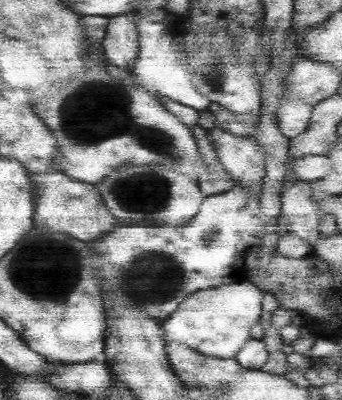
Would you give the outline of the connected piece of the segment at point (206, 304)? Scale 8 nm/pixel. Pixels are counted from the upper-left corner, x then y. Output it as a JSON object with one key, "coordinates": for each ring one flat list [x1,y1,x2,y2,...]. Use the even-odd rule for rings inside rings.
{"coordinates":[[236,282,228,286,200,290,188,296,176,312,172,312,160,326,164,332,164,344,184,344,204,356,238,360,238,352,252,338,252,326,262,316,262,296,252,282]]}

